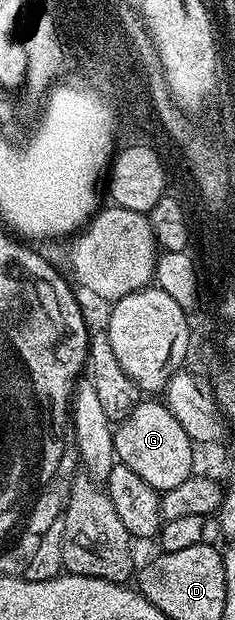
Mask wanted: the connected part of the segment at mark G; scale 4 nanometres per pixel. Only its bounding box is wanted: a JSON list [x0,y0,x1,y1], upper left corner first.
[113,402,194,493]

